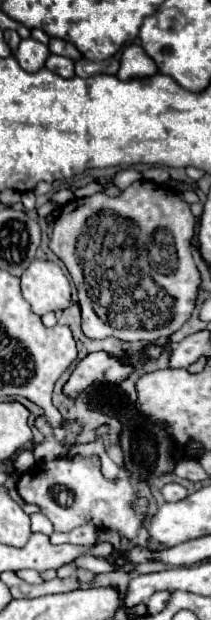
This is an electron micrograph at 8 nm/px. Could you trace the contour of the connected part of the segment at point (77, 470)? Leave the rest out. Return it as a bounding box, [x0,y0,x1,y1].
[17,458,147,540]

